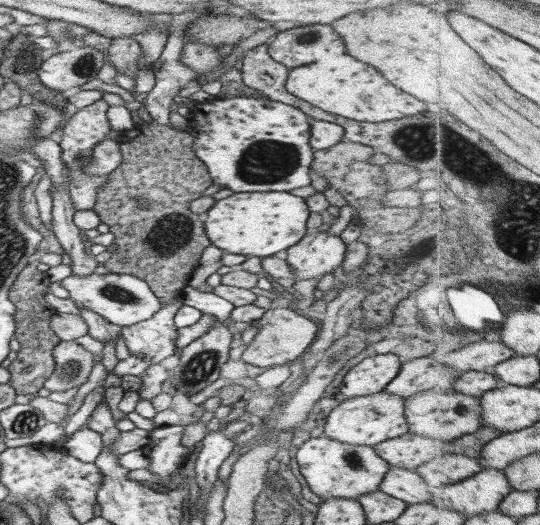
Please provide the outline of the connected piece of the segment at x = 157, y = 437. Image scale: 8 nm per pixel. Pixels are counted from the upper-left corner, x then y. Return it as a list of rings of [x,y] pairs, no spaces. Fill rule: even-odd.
[[[180,425],[156,427],[149,433],[147,445],[141,451],[150,459],[147,468],[159,476],[160,485],[167,486],[168,476],[185,464],[190,451],[179,445],[184,429]]]

